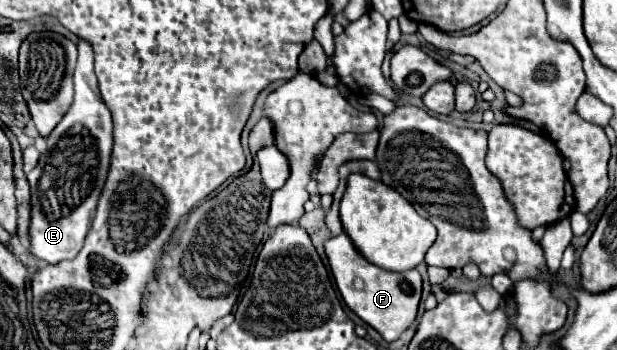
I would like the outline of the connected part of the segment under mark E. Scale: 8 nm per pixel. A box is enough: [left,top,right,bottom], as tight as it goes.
[27,40,113,264]

